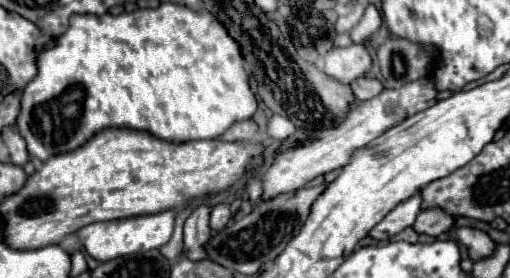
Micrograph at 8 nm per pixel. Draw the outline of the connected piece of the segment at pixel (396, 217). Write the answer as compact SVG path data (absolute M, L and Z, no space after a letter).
M414 194L412 198L400 202L394 210L390 210L370 232L368 236L374 240L388 240L396 234L400 234L402 230L406 230L408 226L414 224L416 216L420 212L420 194Z

